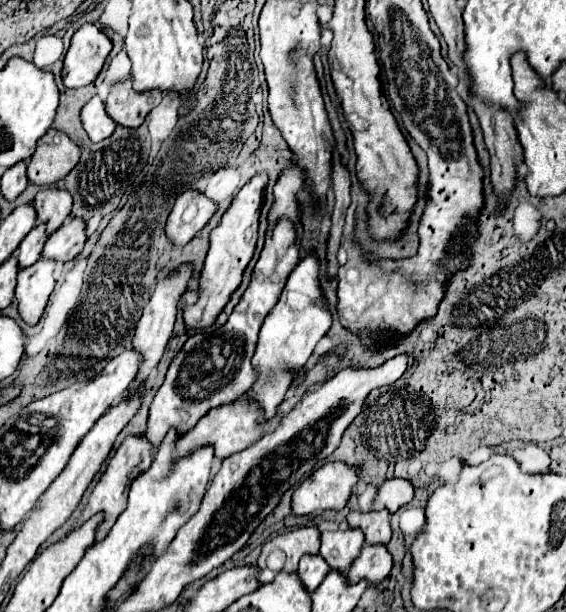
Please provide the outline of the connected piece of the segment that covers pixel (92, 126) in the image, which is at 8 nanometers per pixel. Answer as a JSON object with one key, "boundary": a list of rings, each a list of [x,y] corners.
{"boundary":[[[94,96],[88,104],[84,104],[80,112],[80,122],[92,142],[106,140],[116,128],[116,122],[106,114],[104,102],[98,96]]]}

